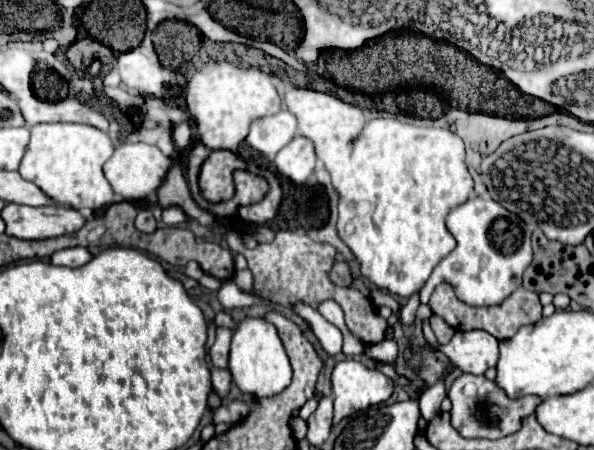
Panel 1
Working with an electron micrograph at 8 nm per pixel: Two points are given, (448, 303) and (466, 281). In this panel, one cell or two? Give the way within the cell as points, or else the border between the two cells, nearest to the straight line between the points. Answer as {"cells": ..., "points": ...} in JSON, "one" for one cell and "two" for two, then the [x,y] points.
{"cells":"two","points":[[427,304],[434,288],[444,282],[452,286],[456,296],[462,302],[477,307],[500,304],[502,300],[505,300],[515,289],[522,285]]}

